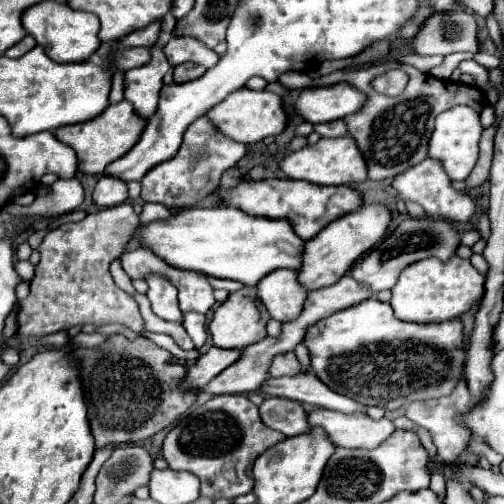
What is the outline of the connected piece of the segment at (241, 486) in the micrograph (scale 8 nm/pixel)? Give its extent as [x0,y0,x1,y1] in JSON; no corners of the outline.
[163,395,285,499]

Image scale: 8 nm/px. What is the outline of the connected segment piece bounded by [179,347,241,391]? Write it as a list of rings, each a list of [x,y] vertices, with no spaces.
[[[211,347],[205,355],[201,355],[195,365],[191,365],[187,369],[185,379],[179,383],[181,391],[189,391],[189,389],[203,389],[215,375],[219,375],[219,371],[223,371],[225,367],[229,367],[237,355],[241,355],[241,351],[237,349],[219,349],[219,347]]]

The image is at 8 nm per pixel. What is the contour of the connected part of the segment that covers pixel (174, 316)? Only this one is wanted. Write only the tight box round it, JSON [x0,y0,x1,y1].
[145,275,181,323]

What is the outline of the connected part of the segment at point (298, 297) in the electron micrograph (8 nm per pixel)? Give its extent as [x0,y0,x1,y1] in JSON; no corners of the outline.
[257,269,307,323]

